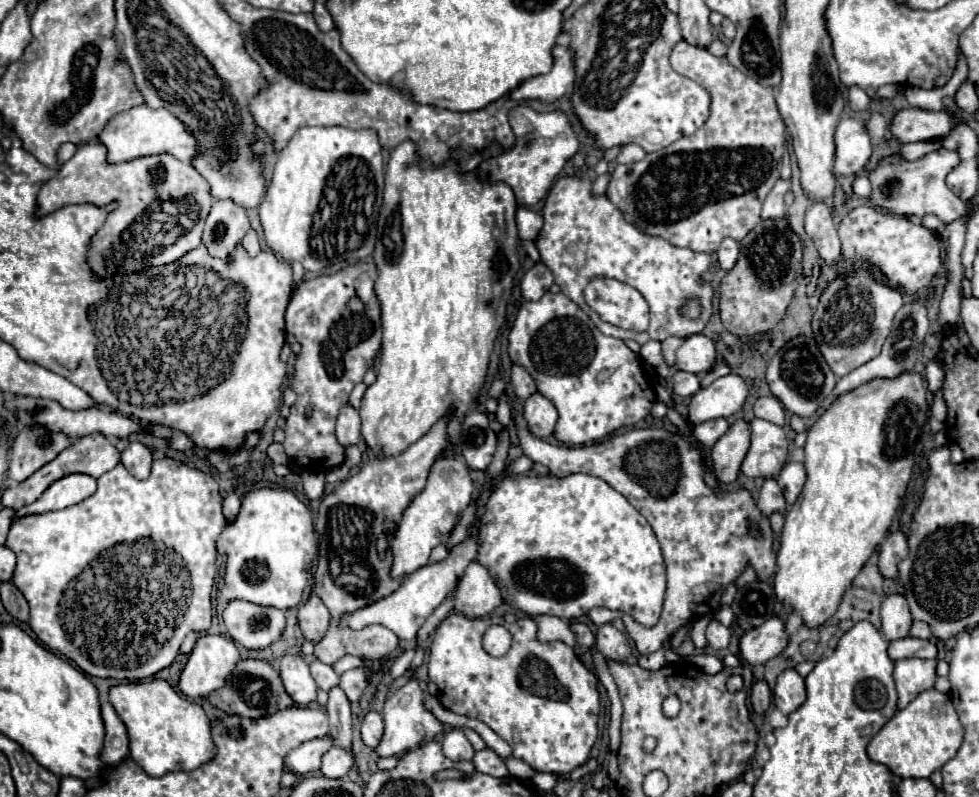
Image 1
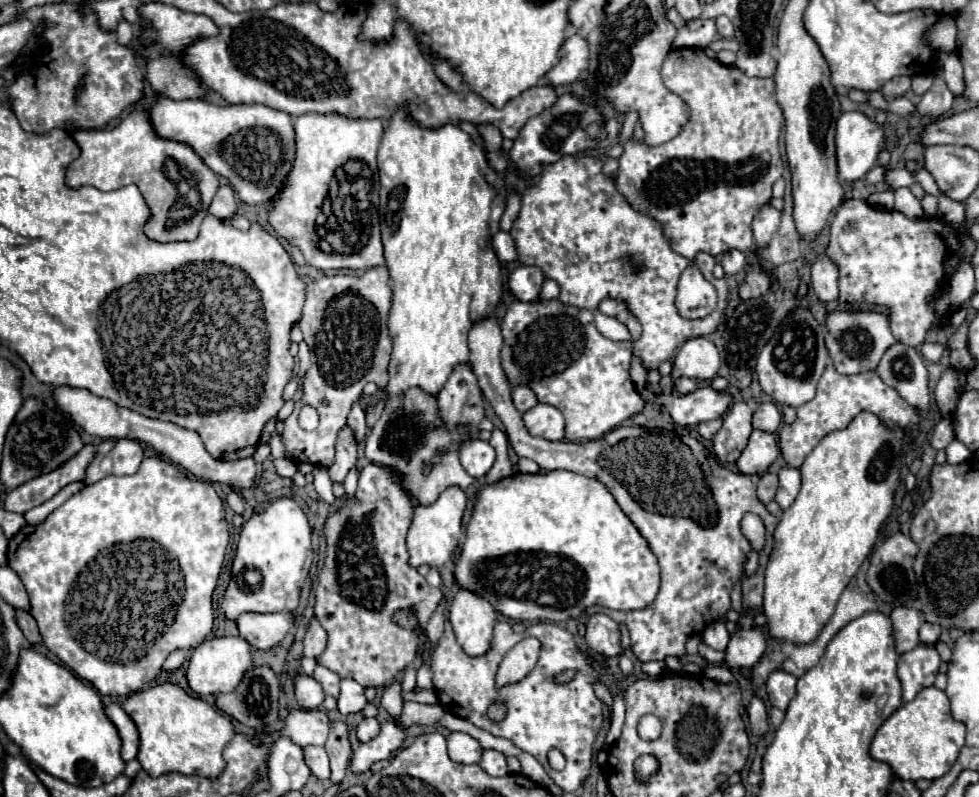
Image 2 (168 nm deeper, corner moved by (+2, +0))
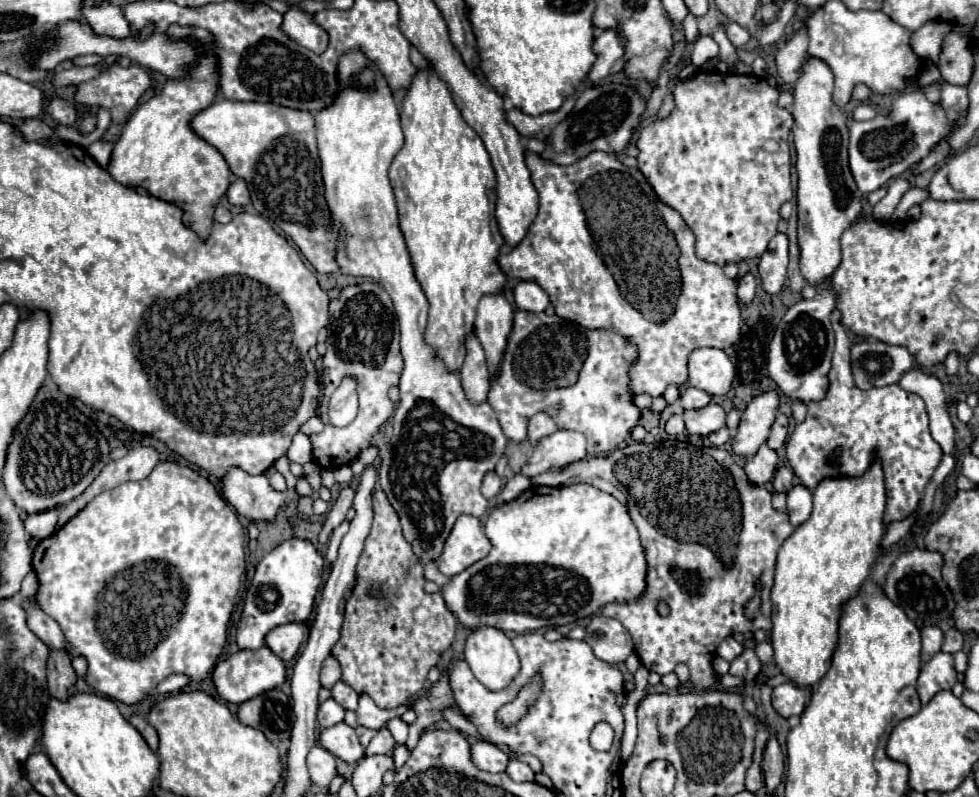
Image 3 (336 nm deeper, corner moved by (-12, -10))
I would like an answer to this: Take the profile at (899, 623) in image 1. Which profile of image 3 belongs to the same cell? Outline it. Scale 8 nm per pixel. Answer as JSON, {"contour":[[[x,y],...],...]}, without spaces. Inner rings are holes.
{"contour":[[[923,627],[921,629],[921,661],[927,663],[927,659],[931,659],[931,655],[935,655],[941,649],[941,641],[943,641],[943,631],[939,627]]]}

